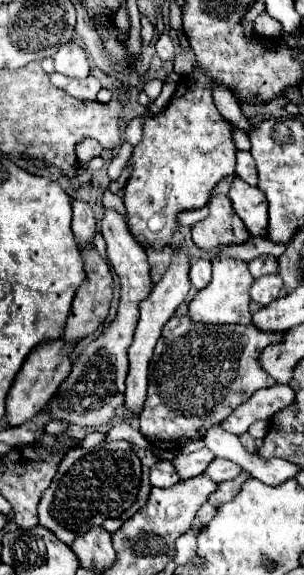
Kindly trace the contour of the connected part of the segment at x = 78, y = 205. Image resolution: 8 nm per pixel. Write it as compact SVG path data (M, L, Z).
M73 200L73 222L71 222L73 234L79 242L91 244L93 242L93 232L95 232L95 216L93 210L87 202L83 200Z

